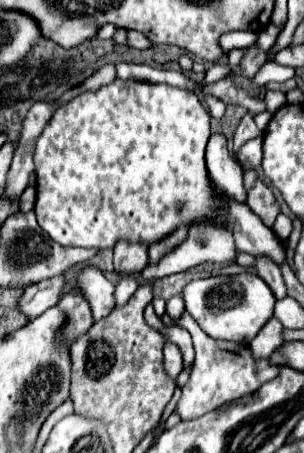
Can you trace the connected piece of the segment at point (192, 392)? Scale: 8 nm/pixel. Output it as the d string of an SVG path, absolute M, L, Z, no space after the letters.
M183 312L181 318L177 318L177 326L189 330L189 334L193 336L193 346L195 346L193 370L189 374L187 384L181 388L181 398L173 410L175 414L181 416L181 420L199 418L199 416L223 406L225 402L231 402L245 394L255 392L255 388L259 388L261 384L265 384L267 380L277 376L277 366L269 364L269 360L251 358L251 350L247 348L247 344L209 338L199 328L199 324L195 322L195 318L189 312Z

